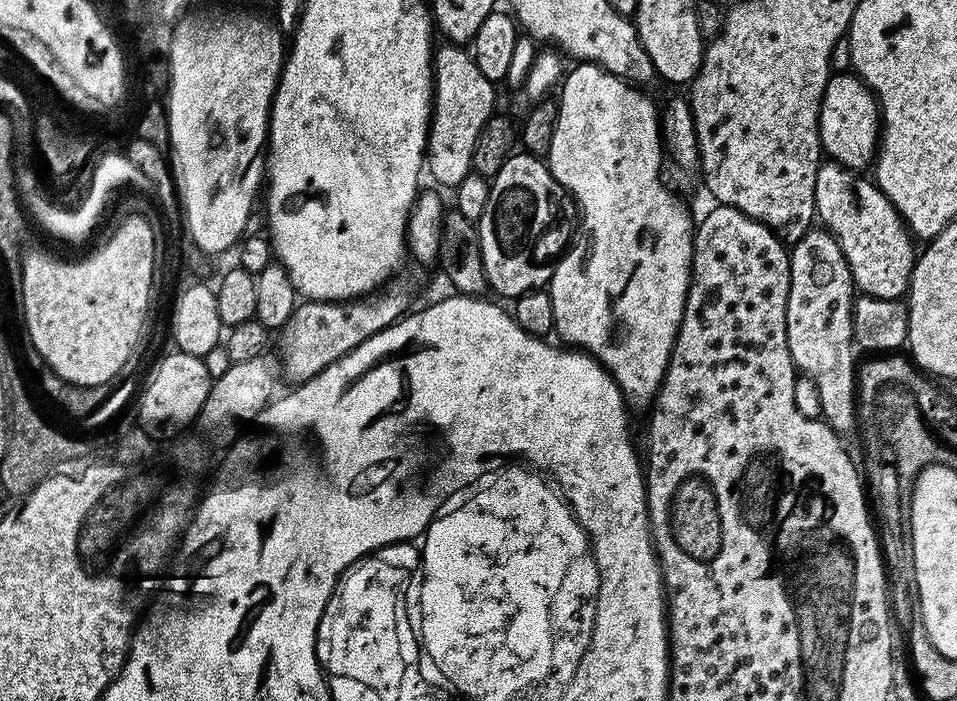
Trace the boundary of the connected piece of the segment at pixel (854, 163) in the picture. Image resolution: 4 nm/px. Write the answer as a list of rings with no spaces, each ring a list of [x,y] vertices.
[[[836,74],[829,79],[822,106],[820,107],[820,143],[823,151],[828,152],[833,161],[853,170],[864,170],[873,163],[878,152],[878,137],[882,132],[882,113],[878,107],[878,101],[871,88],[855,74]]]

